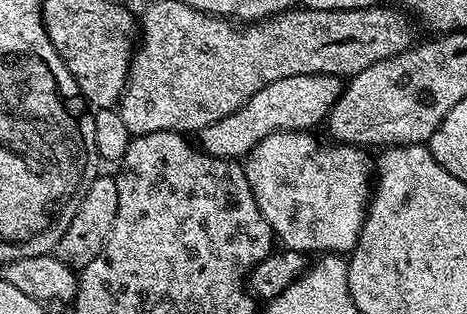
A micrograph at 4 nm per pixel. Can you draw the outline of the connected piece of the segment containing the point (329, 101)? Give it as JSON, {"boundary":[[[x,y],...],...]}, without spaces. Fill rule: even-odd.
{"boundary":[[[297,75],[296,77],[280,77],[280,81],[272,81],[260,89],[260,93],[252,93],[240,109],[228,113],[220,121],[208,125],[200,133],[201,150],[218,159],[241,160],[249,155],[250,150],[277,131],[310,131],[314,126],[325,124],[326,116],[336,105],[344,90],[344,83],[336,75]]]}

